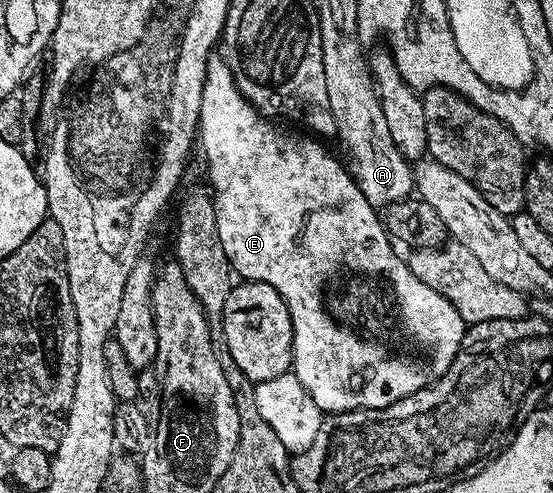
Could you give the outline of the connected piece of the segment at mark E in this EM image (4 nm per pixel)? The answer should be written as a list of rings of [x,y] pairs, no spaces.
[[[210,58],[207,62],[207,70],[205,71],[205,85],[203,86],[203,98],[201,99],[201,118],[199,121],[199,144],[201,140],[201,148],[205,151],[205,160],[209,163],[209,181],[208,187],[211,189],[213,205],[215,206],[215,222],[219,226],[219,242],[223,242],[223,254],[227,254],[229,259],[229,267],[234,273],[237,272],[238,277],[245,280],[258,280],[259,282],[267,282],[267,286],[275,286],[275,290],[279,290],[279,294],[283,298],[283,302],[287,306],[287,310],[291,314],[291,322],[293,323],[293,362],[291,365],[292,375],[299,378],[299,382],[307,390],[307,394],[311,394],[311,398],[315,402],[315,406],[319,406],[322,413],[332,414],[337,412],[359,411],[361,408],[383,408],[391,406],[392,403],[411,395],[420,388],[427,388],[429,384],[440,379],[442,375],[451,366],[456,358],[457,352],[461,348],[466,338],[467,325],[465,319],[459,314],[459,310],[455,310],[455,306],[451,306],[451,302],[447,302],[447,298],[443,298],[443,294],[435,294],[435,290],[431,290],[431,286],[419,282],[419,278],[415,278],[415,274],[411,274],[409,265],[404,255],[397,256],[398,249],[395,247],[394,241],[391,239],[388,232],[385,231],[385,225],[382,217],[379,215],[378,209],[374,208],[371,202],[367,202],[367,198],[363,198],[363,190],[359,190],[357,181],[354,180],[352,171],[344,163],[341,164],[324,148],[320,139],[314,138],[312,135],[304,134],[300,136],[297,132],[284,132],[281,128],[276,128],[273,125],[272,119],[266,118],[246,100],[245,95],[237,88],[235,78],[231,74],[231,70],[225,65],[224,59]]]

